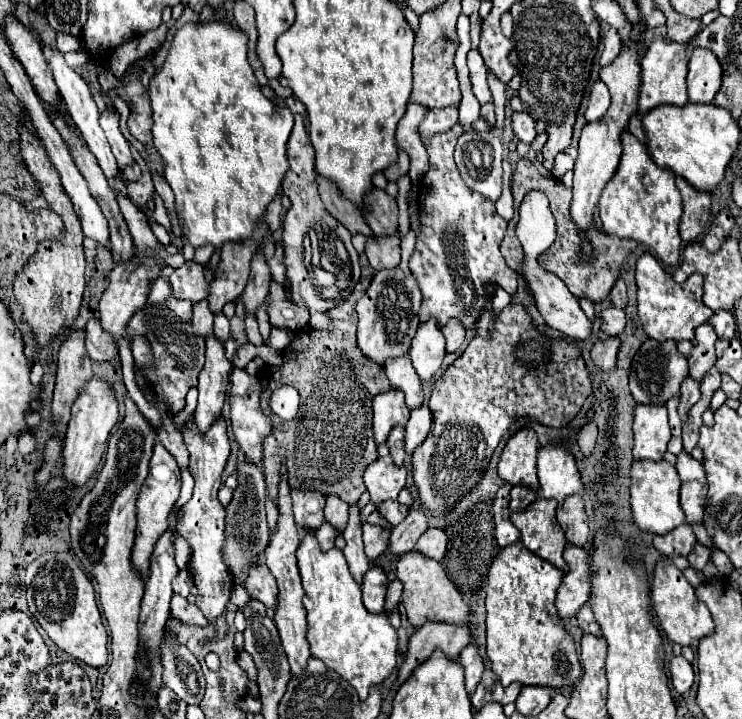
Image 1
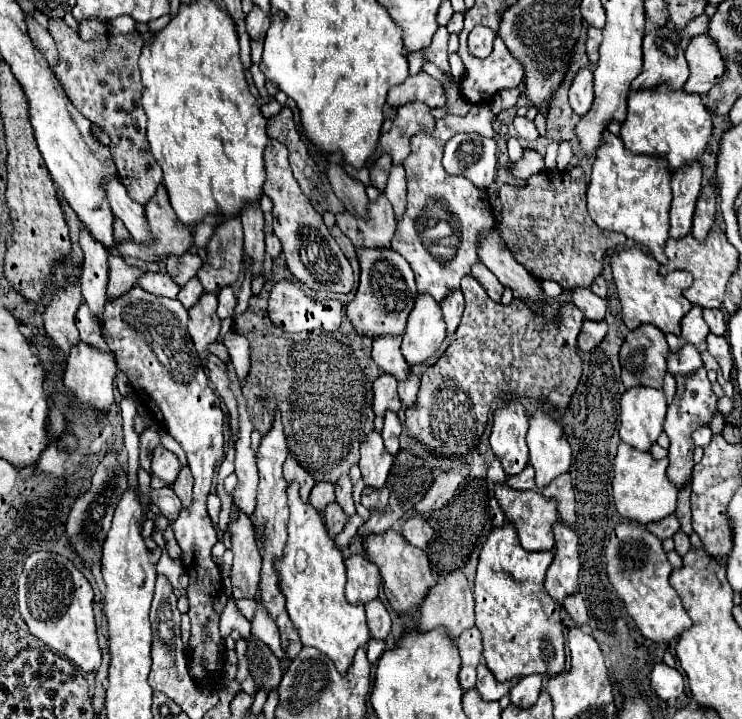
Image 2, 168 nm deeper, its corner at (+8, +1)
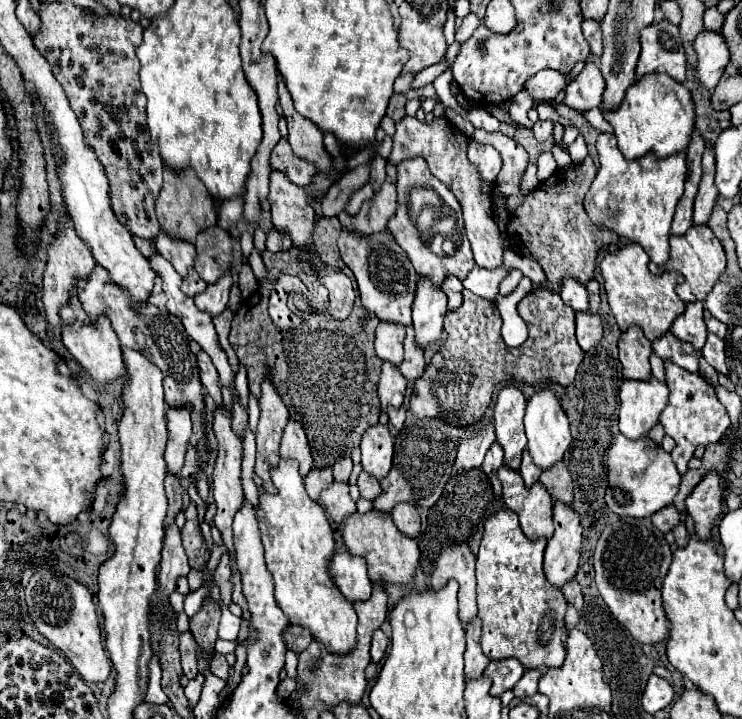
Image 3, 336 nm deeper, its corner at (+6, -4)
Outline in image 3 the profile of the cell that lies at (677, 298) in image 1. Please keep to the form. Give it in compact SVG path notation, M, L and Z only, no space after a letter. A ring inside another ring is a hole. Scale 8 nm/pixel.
M637 244L625 246L615 254L607 254L601 260L601 274L605 280L607 300L615 314L619 328L625 332L629 326L637 324L649 340L657 340L669 332L673 320L685 312L685 304L679 300L675 288L683 282L683 274L667 270L661 276L649 272L649 256Z

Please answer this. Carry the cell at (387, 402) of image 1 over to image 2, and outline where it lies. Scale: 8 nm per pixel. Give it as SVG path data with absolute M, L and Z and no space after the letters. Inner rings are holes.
M381 373L381 377L373 383L373 411L375 415L385 415L385 411L399 411L401 409L401 399L397 395L397 379L393 379L393 375L385 375Z

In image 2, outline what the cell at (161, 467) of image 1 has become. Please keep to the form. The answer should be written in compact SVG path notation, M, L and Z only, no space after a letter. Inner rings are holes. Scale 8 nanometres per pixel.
M159 445L153 451L153 463L151 463L151 473L167 483L173 483L177 479L177 471L181 469L181 463L177 459L177 455L169 449L165 449L163 445Z

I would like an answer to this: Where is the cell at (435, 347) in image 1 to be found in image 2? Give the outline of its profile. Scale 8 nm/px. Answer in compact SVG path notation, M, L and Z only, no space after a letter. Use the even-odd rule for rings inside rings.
M419 295L407 319L401 351L409 365L427 361L445 339L445 321L441 307L429 295Z

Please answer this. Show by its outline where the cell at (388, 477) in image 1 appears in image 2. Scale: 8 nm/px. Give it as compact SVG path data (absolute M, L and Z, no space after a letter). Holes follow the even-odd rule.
M371 431L371 435L365 437L365 443L361 443L361 475L367 487L373 489L383 489L391 463L393 463L393 455L389 455L385 451L383 439L379 431Z

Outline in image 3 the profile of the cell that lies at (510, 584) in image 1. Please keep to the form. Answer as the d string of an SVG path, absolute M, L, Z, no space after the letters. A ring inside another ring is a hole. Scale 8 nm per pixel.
M499 510L485 522L485 534L477 552L477 608L479 618L483 622L483 638L481 646L489 660L503 660L503 658L517 658L525 670L539 668L559 668L565 660L565 608L567 602L561 590L551 588L543 574L543 550L547 540L529 540L519 526L517 514L511 510Z

